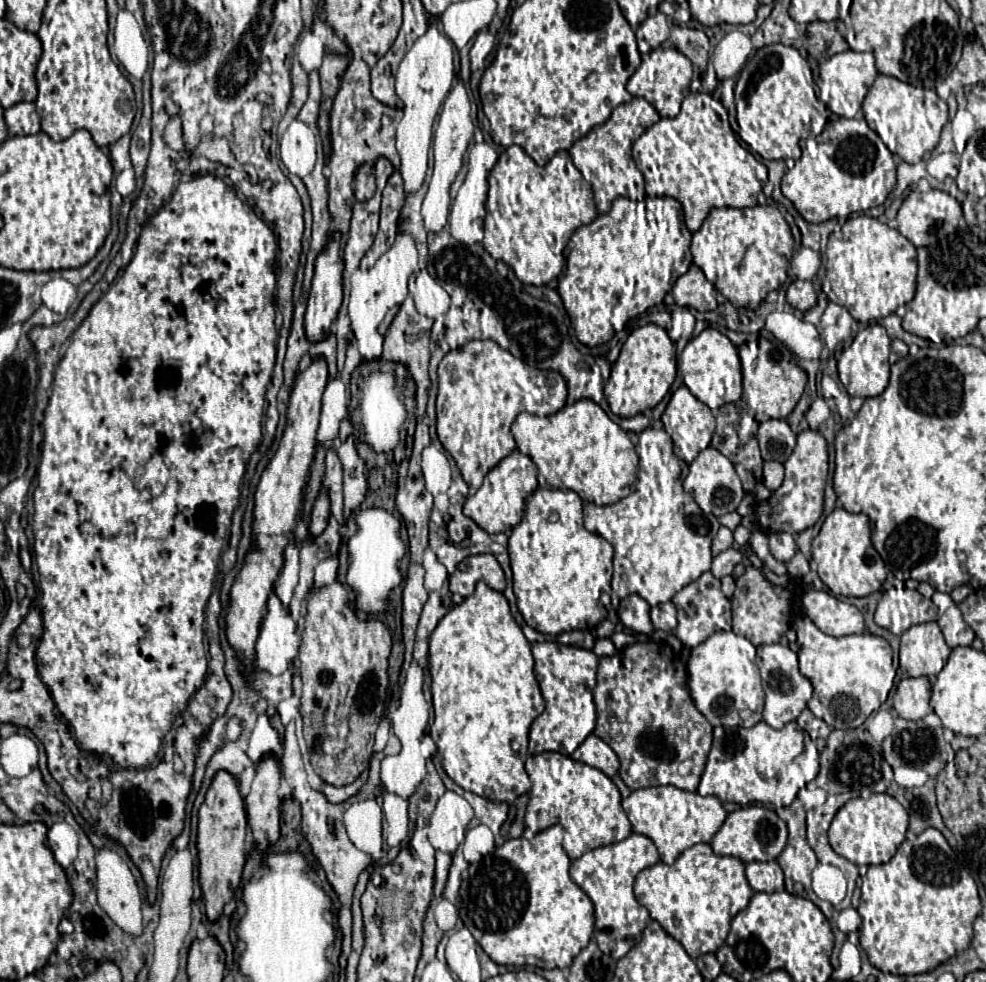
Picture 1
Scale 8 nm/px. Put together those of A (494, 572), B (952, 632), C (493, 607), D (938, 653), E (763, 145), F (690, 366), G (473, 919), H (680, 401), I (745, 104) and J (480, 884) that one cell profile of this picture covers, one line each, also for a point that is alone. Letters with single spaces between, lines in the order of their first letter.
A
B
C
D
E I
F
G J
H

